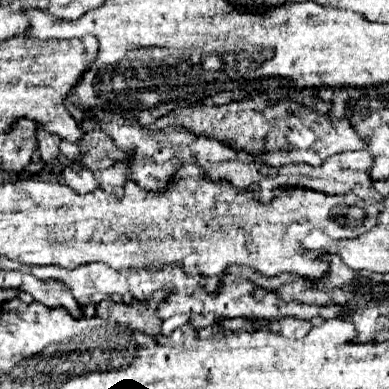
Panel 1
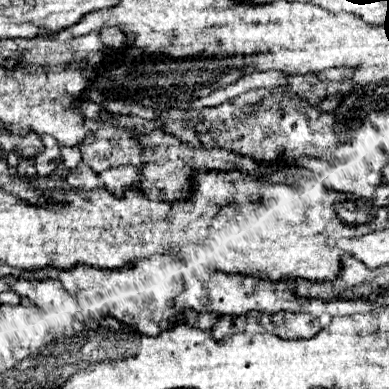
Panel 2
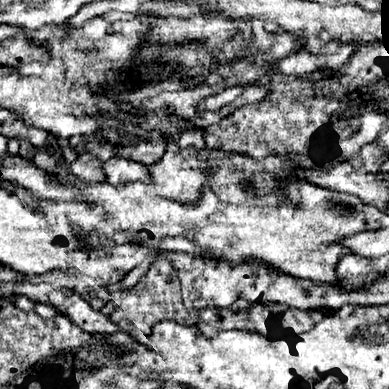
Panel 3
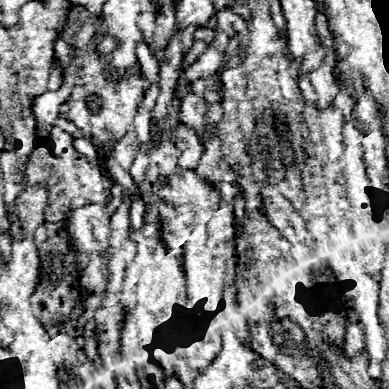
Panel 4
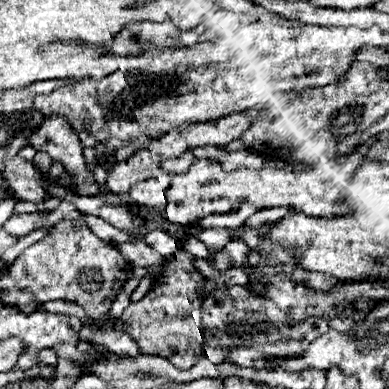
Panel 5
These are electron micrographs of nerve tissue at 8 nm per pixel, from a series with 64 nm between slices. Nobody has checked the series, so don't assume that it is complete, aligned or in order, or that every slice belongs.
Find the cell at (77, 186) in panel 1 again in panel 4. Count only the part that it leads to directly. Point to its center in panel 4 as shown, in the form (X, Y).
(192, 108)

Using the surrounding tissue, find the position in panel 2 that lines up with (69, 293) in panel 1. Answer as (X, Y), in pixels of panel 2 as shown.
(65, 296)

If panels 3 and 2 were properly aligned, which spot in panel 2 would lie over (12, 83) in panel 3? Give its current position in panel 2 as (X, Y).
(15, 92)

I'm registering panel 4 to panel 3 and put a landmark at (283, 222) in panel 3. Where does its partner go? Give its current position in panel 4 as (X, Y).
(172, 292)

